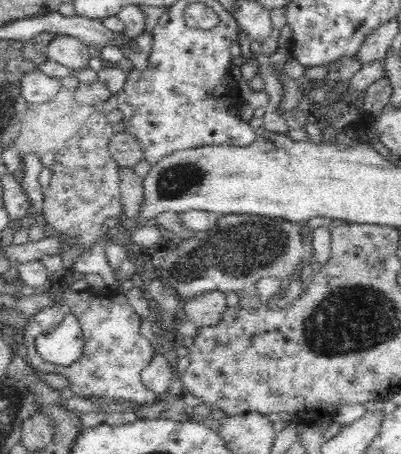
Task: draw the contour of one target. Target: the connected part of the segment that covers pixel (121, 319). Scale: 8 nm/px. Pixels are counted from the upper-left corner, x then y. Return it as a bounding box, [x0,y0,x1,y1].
[24,285,158,405]

